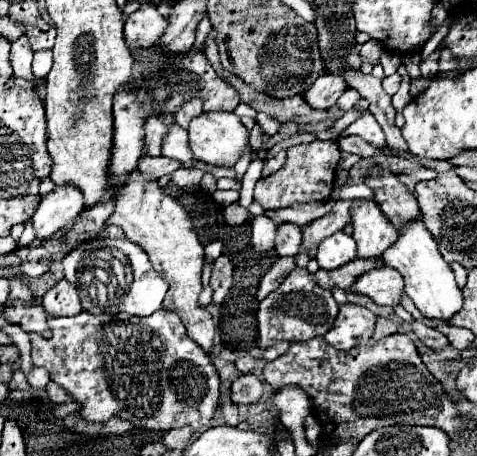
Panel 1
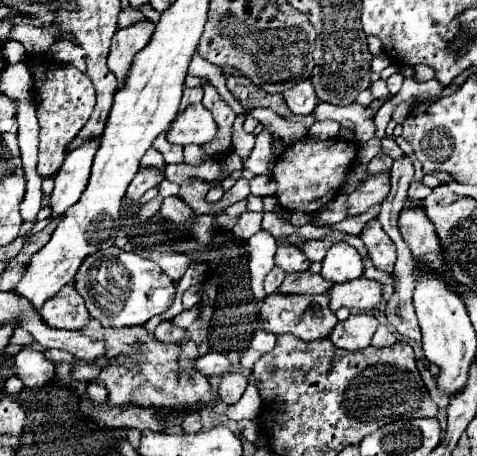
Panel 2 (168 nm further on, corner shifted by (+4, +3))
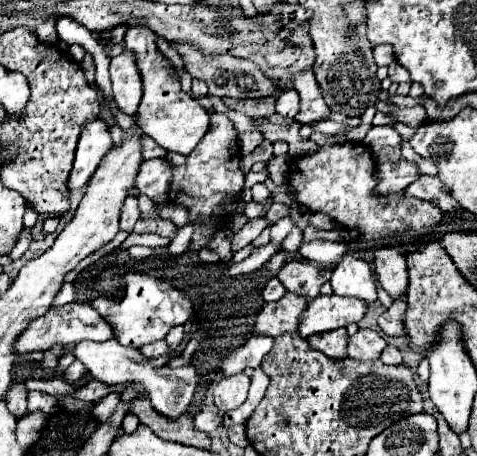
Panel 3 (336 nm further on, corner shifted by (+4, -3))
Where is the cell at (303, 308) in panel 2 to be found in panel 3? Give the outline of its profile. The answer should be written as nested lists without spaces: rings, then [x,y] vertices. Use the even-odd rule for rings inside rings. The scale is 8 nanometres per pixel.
[[[338,328],[336,332],[322,332],[320,336],[310,336],[308,338],[310,344],[324,352],[328,358],[334,358],[334,360],[342,360],[346,358],[346,346],[348,346],[348,334],[346,334],[346,328]]]

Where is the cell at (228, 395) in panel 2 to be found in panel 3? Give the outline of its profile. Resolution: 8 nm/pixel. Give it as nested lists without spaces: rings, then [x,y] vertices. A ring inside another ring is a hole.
[[[246,374],[222,378],[214,388],[214,404],[218,406],[220,412],[230,412],[242,406],[242,402],[248,396],[248,386],[250,386],[250,378]]]

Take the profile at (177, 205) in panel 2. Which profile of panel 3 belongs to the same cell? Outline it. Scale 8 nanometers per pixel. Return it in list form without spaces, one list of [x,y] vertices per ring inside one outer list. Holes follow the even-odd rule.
[[[152,158],[140,164],[134,186],[156,204],[162,204],[168,200],[170,182],[172,182],[172,166],[168,164],[168,160]]]

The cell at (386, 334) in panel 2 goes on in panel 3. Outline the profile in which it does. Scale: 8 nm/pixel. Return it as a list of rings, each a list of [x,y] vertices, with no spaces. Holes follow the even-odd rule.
[[[388,346],[388,348],[386,348],[386,352],[380,356],[380,360],[382,360],[384,364],[400,366],[400,364],[402,364],[402,354],[400,354],[400,350],[398,350],[398,348],[394,348],[394,346]]]

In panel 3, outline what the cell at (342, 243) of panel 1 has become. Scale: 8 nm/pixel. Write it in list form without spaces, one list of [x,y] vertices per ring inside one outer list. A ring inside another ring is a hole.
[[[344,256],[334,268],[330,284],[332,284],[334,294],[354,296],[354,298],[364,300],[366,304],[374,304],[378,300],[372,268],[362,258]]]

